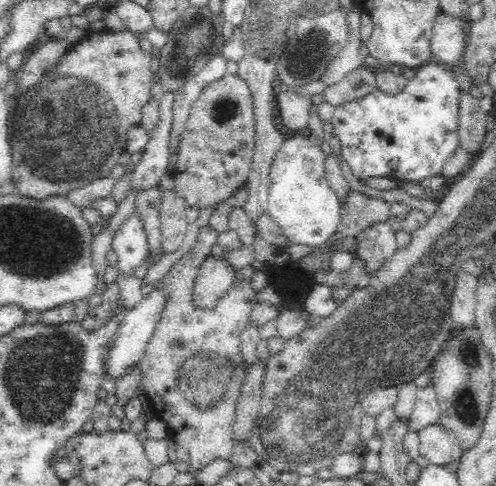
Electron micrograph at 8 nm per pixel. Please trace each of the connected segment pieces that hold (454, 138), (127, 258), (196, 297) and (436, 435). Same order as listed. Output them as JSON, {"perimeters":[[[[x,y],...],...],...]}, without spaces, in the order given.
{"perimeters":[[[[428,62],[417,68],[416,76],[399,94],[386,94],[375,89],[358,100],[340,104],[335,108],[331,123],[352,174],[362,183],[374,176],[420,183],[424,178],[440,175],[446,160],[461,147],[458,134],[460,96],[453,70],[440,63]]],[[[135,211],[131,216],[128,216],[127,220],[124,220],[122,226],[118,228],[118,231],[113,236],[111,248],[114,249],[116,255],[118,255],[118,272],[124,273],[124,275],[132,275],[133,268],[145,262],[149,256],[149,246],[141,214]]],[[[208,256],[199,266],[194,279],[192,296],[194,306],[214,308],[222,296],[226,296],[232,286],[237,270],[228,263],[226,257]]],[[[438,423],[419,430],[419,454],[429,464],[444,466],[461,458],[462,447],[453,432]]]]}

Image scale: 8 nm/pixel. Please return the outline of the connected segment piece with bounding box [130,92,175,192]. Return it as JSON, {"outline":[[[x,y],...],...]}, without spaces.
{"outline":[[[166,92],[159,100],[159,122],[142,153],[142,160],[135,166],[130,180],[130,190],[146,190],[158,185],[158,181],[167,174],[167,165],[171,154],[169,142],[173,120],[175,94]]]}

